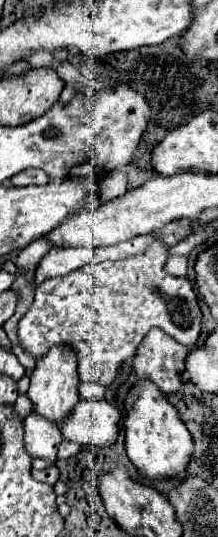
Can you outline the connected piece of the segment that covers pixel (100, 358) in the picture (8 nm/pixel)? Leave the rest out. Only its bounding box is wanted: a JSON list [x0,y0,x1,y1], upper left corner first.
[17,243,201,385]

